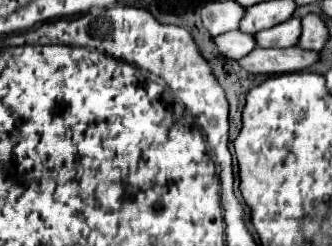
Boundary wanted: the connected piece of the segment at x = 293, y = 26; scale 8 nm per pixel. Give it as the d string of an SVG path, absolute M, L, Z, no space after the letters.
M291 17L289 21L275 25L271 29L259 31L255 35L259 47L291 47L291 45L299 43L299 37L301 37L301 19L299 17Z

